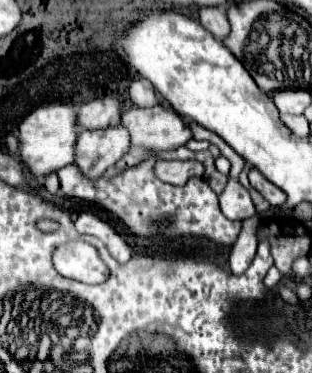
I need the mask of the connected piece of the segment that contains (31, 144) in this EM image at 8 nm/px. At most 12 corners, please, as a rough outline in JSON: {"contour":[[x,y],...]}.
{"contour":[[44,103],[18,127],[30,173],[74,163],[74,103]]}

